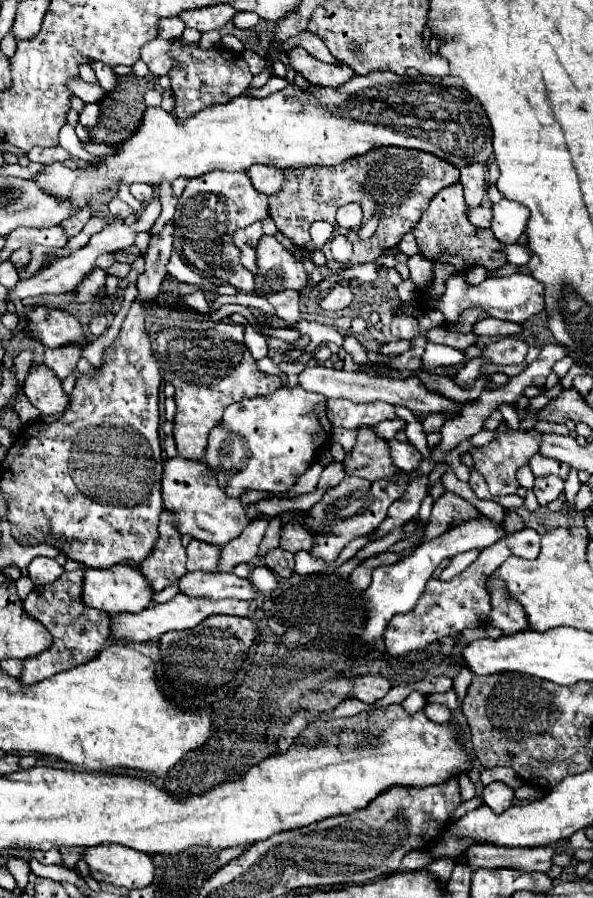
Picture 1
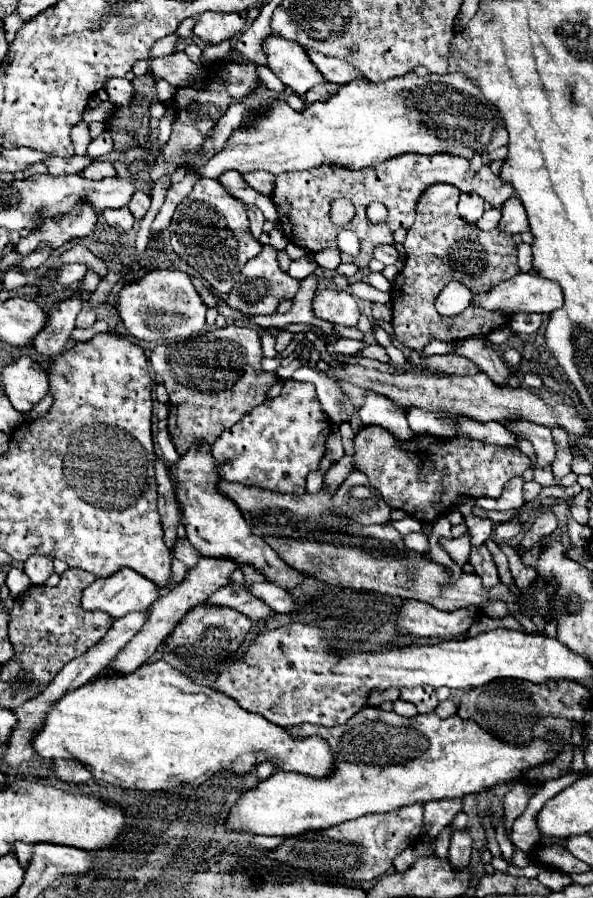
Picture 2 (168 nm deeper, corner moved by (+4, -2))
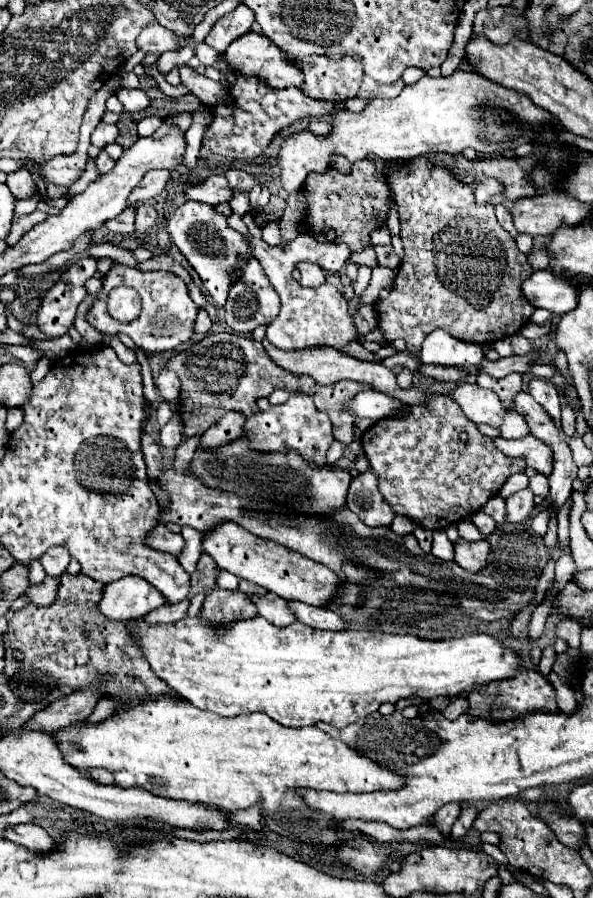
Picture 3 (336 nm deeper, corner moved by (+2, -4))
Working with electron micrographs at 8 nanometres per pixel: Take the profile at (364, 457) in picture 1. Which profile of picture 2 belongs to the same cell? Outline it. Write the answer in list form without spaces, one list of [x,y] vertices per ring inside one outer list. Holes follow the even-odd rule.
[[[363,426],[353,438],[353,464],[355,470],[365,472],[371,486],[381,492],[383,500],[391,508],[401,508],[409,516],[417,518],[419,522],[433,522],[437,516],[449,512],[451,510],[449,506],[457,504],[459,496],[499,498],[505,482],[511,480],[513,476],[521,476],[531,466],[531,460],[515,446],[485,444],[485,442],[469,440],[465,436],[455,436],[455,438],[415,436],[407,442],[401,442],[381,426]]]

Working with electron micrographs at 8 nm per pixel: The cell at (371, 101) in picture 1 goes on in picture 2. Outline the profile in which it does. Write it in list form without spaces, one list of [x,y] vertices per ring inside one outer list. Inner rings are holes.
[[[405,74],[405,76],[399,76],[399,78],[391,78],[387,82],[371,82],[371,80],[351,80],[351,84],[343,84],[339,86],[339,92],[329,96],[327,100],[323,102],[313,102],[313,104],[307,104],[303,110],[293,110],[285,100],[269,100],[263,108],[253,108],[249,112],[249,122],[247,126],[243,128],[237,128],[233,134],[231,134],[231,140],[227,140],[225,148],[221,148],[219,152],[215,152],[215,156],[211,156],[209,160],[205,160],[203,156],[203,148],[195,150],[195,152],[187,152],[187,162],[181,164],[187,172],[197,172],[199,178],[219,178],[223,172],[227,170],[237,170],[241,174],[245,172],[257,172],[257,170],[267,170],[271,174],[283,174],[283,172],[299,172],[299,170],[311,170],[315,166],[321,166],[321,164],[335,164],[335,166],[343,166],[343,168],[351,168],[351,170],[359,170],[359,168],[367,168],[371,164],[377,164],[377,162],[383,162],[387,158],[393,158],[393,156],[399,156],[399,154],[405,154],[405,152],[415,152],[415,154],[455,154],[455,156],[461,156],[465,160],[471,160],[473,154],[487,154],[499,146],[505,146],[507,144],[507,132],[503,128],[503,122],[499,120],[499,112],[497,108],[487,102],[487,98],[481,96],[481,92],[477,90],[477,86],[467,80],[463,74],[427,74],[427,76],[415,76],[415,74]]]

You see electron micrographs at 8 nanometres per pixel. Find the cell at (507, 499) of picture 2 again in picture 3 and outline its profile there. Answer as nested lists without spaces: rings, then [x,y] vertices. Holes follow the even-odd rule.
[[[493,496],[485,506],[483,512],[489,514],[491,518],[495,518],[495,522],[503,524],[505,522],[505,500],[501,496]]]

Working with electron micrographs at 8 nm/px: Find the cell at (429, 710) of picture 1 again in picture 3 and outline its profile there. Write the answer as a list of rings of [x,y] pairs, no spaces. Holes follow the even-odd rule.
[[[455,698],[455,700],[451,700],[449,702],[449,706],[443,710],[443,716],[447,718],[447,720],[457,720],[461,714],[465,714],[467,712],[467,702],[465,702],[465,698]]]

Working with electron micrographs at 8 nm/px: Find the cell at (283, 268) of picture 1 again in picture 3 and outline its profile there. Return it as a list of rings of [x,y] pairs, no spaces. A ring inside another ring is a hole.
[[[249,258],[247,266],[243,268],[243,276],[231,286],[229,296],[227,296],[227,306],[225,306],[227,326],[237,334],[253,332],[257,326],[267,326],[269,322],[273,322],[279,314],[279,306],[281,306],[279,296],[273,290],[273,286],[269,284],[265,270],[261,268],[261,264],[255,258]]]

